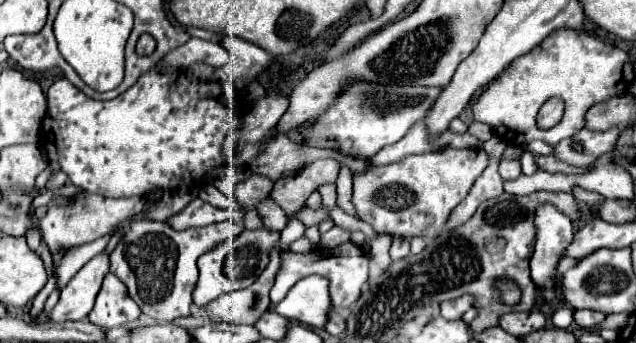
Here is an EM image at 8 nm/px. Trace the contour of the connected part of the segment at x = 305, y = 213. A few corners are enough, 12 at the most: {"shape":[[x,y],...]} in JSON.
{"shape":[[304,206],[296,217],[306,228],[326,220],[326,210]]}

